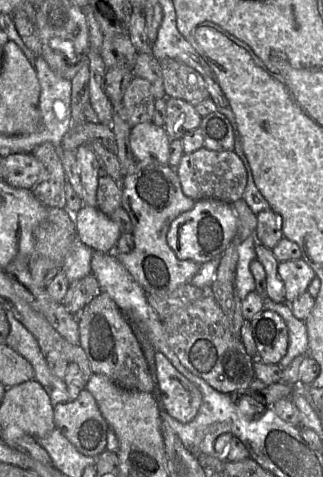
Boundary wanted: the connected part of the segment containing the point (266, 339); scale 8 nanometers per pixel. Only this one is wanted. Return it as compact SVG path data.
M263 309L251 320L250 326L257 348L257 358L266 364L279 364L288 349L288 328L275 311Z

